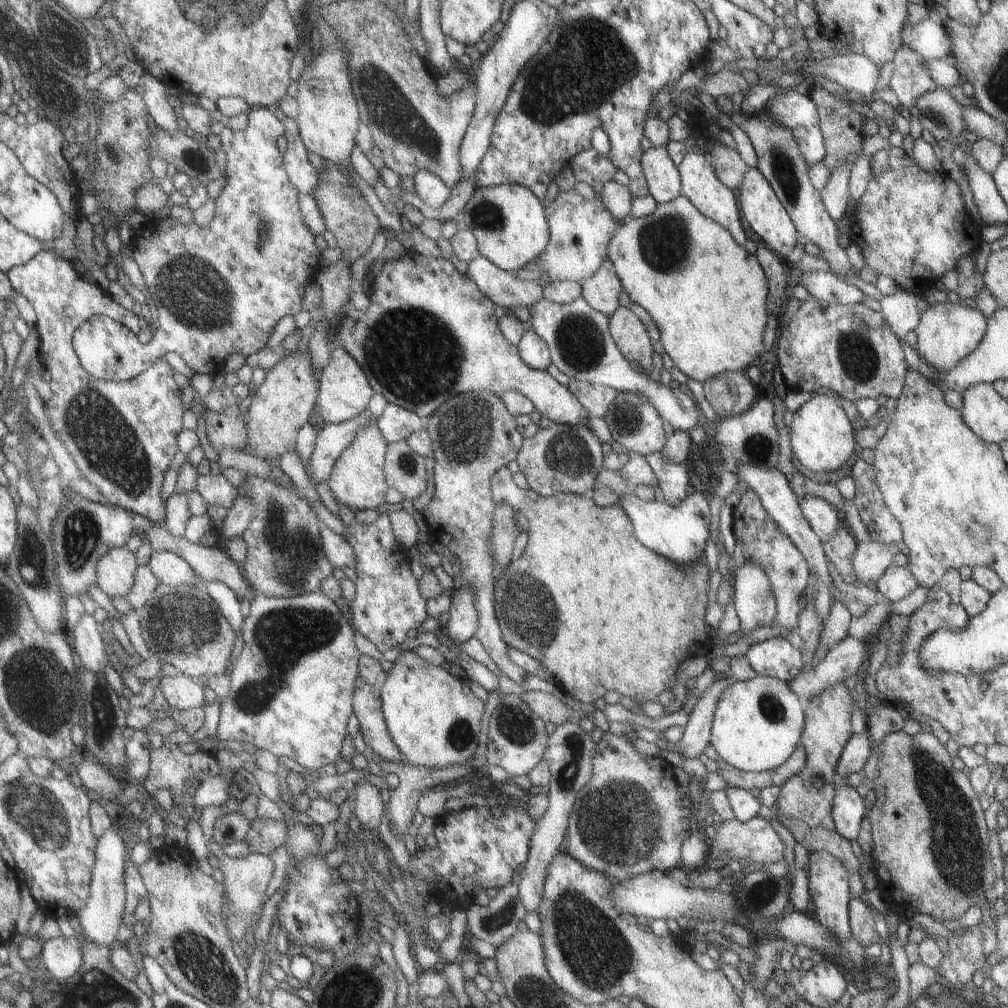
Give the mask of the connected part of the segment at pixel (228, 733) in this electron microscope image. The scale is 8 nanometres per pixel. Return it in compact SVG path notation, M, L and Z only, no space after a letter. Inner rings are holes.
M319 591L292 597L272 597L259 593L251 603L251 615L247 618L243 629L245 646L238 661L234 662L229 670L231 672L231 686L228 696L221 706L221 722L217 732L218 740L225 744L228 741L243 741L246 744L256 746L258 749L271 751L278 757L289 757L305 767L312 775L321 775L324 766L334 765L340 760L340 752L342 752L342 748L346 744L346 738L349 736L348 724L350 724L350 720L355 714L354 696L362 675L360 673L360 664L364 656L358 650L358 644L354 640L357 631L348 620L345 620L340 606L333 599L327 598L326 595Z

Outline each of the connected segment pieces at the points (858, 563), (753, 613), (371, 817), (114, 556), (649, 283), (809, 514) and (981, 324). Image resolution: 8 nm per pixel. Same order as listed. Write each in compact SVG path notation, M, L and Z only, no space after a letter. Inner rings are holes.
M868 540L868 542L859 542L855 547L852 563L856 577L862 584L876 583L882 574L894 564L895 556L899 554L896 544L884 543L881 541Z
M755 563L733 567L731 601L736 607L740 627L746 635L756 626L772 626L775 599L766 574Z
M359 783L353 790L356 792L356 814L366 828L377 831L387 813L387 804L382 798L382 792L374 784Z
M128 546L113 547L98 562L96 586L109 597L126 598L135 586L139 569L138 556Z
M684 196L658 203L649 216L624 220L607 241L606 253L623 291L650 314L664 351L688 379L704 384L729 371L746 373L749 365L757 363L764 352L762 335L768 322L764 272L755 256L736 244L726 228L702 216Z
M813 495L800 498L799 506L820 543L828 543L836 532L839 522L842 522L840 514L832 505Z
M938 302L930 305L919 317L917 333L917 350L920 358L929 366L938 369L952 369L963 360L984 339L987 319L977 308L969 308L958 302Z

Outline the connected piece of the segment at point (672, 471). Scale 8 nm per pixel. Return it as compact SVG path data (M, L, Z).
M660 451L649 455L645 460L653 470L657 486L664 493L664 503L677 506L690 491L686 465L666 463Z

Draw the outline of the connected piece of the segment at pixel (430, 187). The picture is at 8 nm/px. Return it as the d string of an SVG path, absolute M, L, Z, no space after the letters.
M424 170L414 178L417 194L428 207L442 208L451 200L453 188L436 173Z

